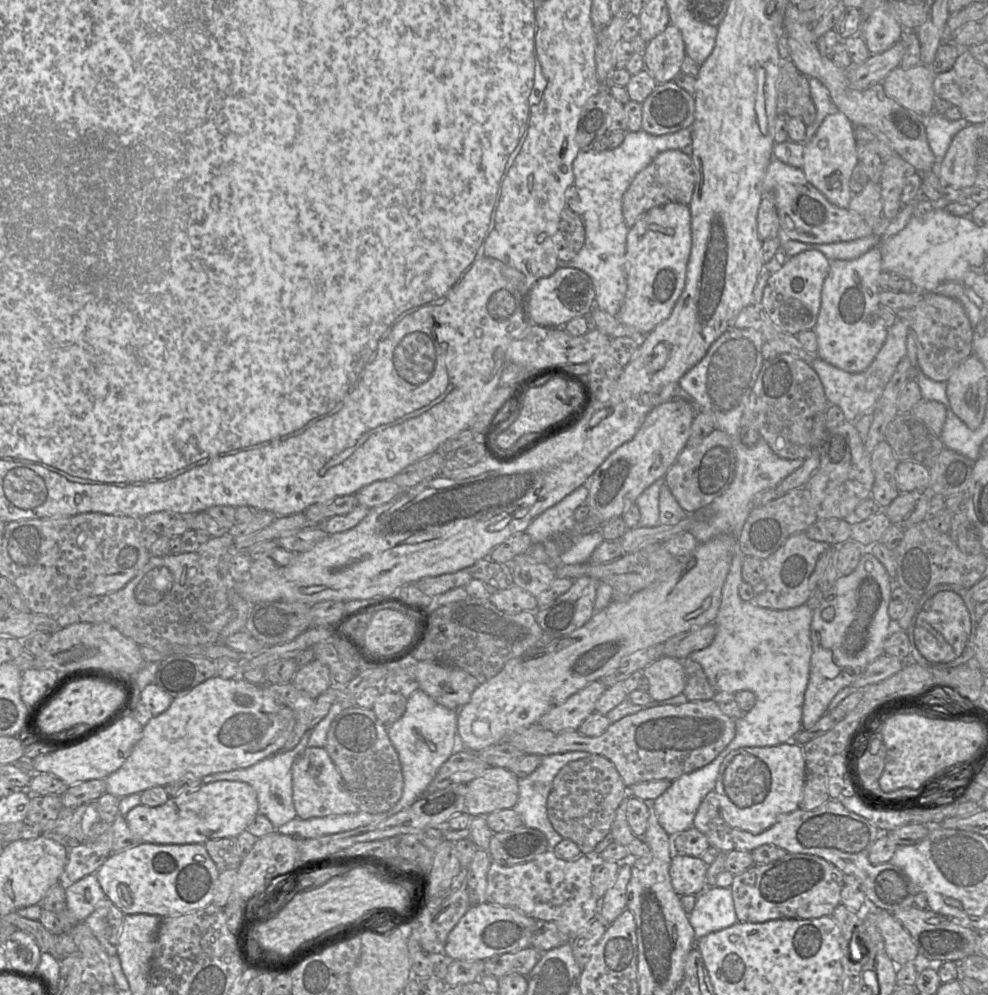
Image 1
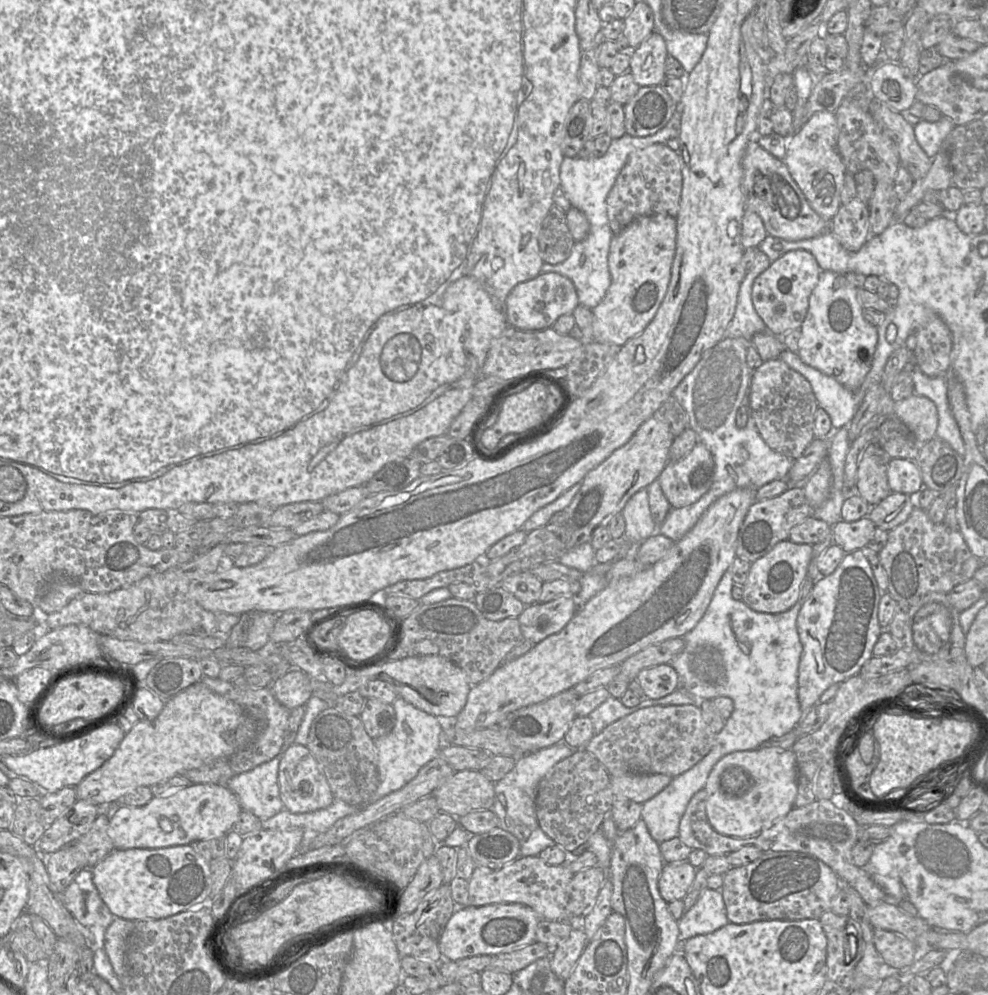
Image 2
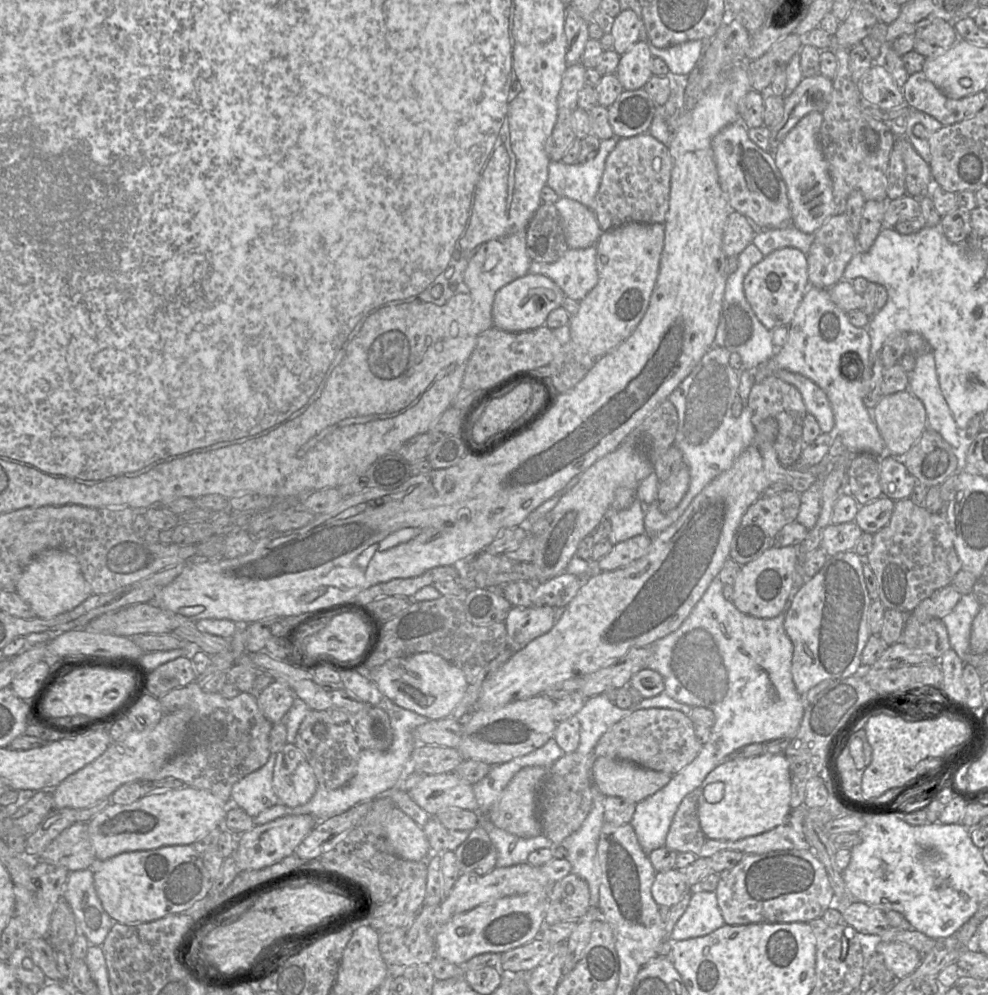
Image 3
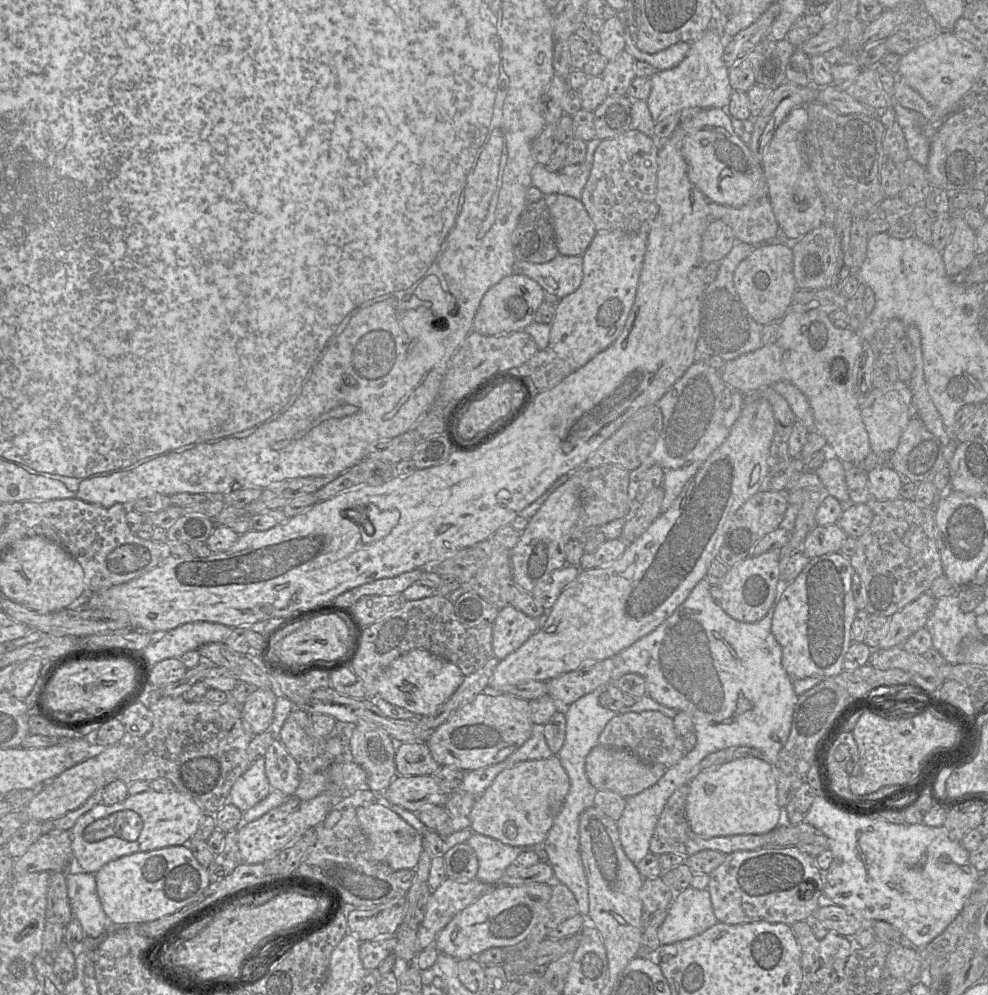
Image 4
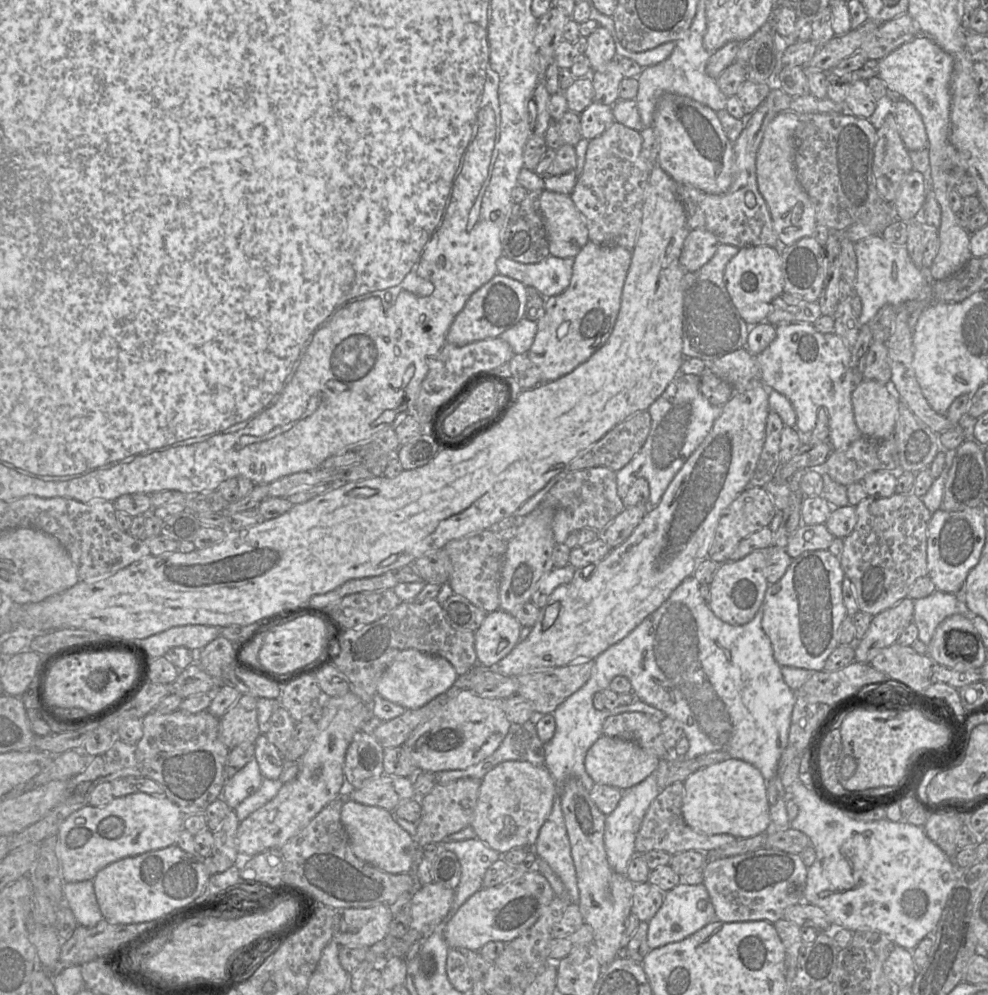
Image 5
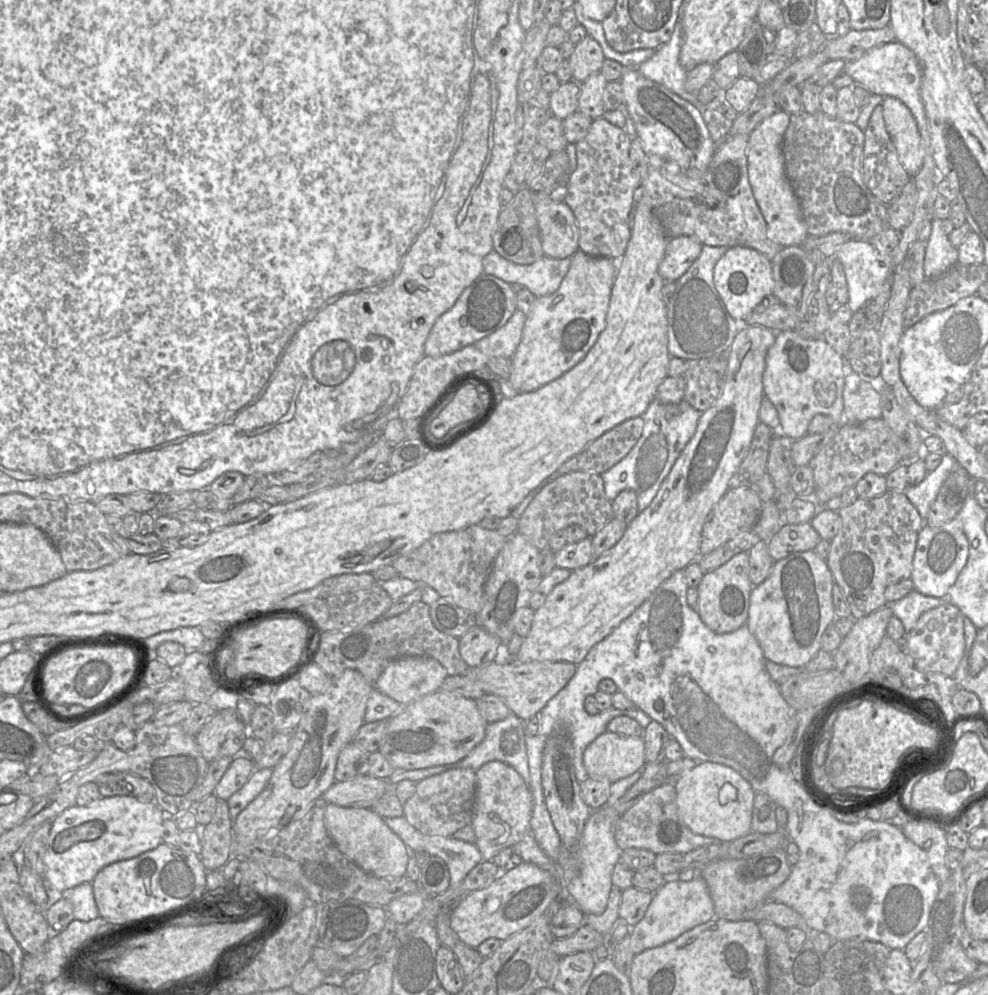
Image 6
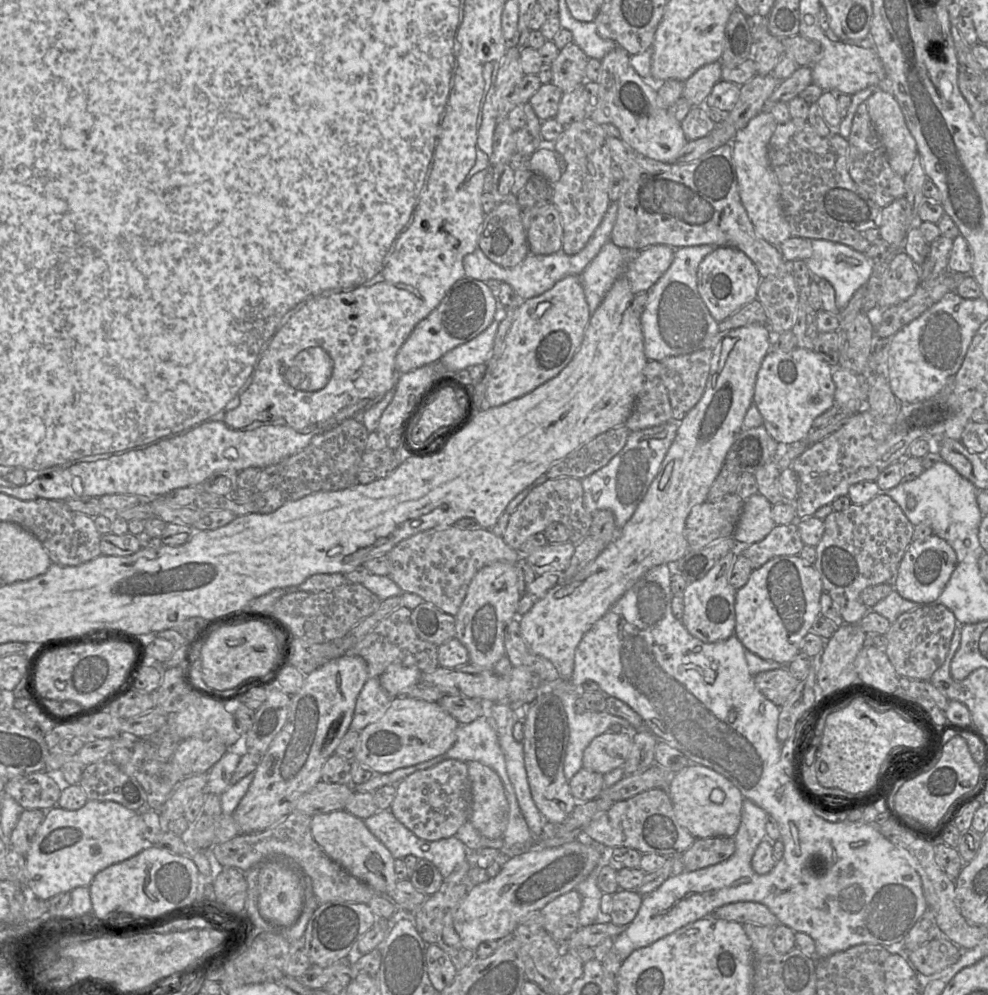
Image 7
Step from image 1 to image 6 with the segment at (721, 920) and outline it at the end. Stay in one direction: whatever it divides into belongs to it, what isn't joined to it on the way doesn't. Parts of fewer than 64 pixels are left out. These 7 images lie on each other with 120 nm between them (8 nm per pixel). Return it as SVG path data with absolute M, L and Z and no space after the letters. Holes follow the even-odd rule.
M700 876L688 882L665 882L653 893L653 899L644 917L631 928L631 948L636 955L664 945L714 918L714 903L705 881Z

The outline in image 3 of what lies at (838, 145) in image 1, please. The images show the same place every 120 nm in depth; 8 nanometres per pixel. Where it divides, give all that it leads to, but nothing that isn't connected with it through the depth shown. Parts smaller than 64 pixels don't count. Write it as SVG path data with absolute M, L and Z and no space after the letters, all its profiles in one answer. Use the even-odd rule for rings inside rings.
M810 112L805 115L772 153L787 186L792 225L808 234L816 232L833 214L832 181L818 141L822 121L821 112Z

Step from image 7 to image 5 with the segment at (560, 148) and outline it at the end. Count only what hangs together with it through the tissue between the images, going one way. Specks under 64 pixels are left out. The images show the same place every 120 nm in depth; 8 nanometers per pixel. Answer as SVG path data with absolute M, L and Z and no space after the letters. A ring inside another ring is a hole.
M618 122L589 141L582 174L571 199L588 229L589 241L633 250L641 227L642 207L654 164L642 154L642 136Z

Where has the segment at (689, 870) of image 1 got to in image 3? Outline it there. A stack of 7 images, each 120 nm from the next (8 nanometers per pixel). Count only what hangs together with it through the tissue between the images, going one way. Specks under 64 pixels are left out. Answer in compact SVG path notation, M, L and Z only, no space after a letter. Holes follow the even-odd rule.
M674 868L656 874L651 893L659 906L671 907L677 904L690 888L684 873Z

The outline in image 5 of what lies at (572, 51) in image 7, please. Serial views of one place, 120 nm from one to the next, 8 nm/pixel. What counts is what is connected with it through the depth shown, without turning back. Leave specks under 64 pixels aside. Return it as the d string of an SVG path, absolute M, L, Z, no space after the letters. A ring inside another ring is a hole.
M598 26L587 37L587 47L583 53L589 60L592 72L597 71L616 59L615 37L603 26Z

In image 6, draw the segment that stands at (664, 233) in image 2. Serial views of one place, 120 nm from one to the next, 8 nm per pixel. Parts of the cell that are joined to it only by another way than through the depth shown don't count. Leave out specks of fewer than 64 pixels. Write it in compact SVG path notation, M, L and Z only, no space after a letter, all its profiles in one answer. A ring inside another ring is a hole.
M577 251L572 256L570 268L557 291L536 298L530 312L526 315L521 341L511 357L512 368L507 380L510 389L515 393L534 391L562 376L586 356L605 329L611 291L618 271L618 260L595 257Z

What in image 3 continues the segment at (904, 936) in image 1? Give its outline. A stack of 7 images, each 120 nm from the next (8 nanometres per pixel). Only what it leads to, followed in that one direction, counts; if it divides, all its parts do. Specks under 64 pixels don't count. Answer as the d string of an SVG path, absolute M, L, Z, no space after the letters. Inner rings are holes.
M880 942L877 953L883 956L884 965L897 979L913 973L921 959L921 954L915 948L901 942Z

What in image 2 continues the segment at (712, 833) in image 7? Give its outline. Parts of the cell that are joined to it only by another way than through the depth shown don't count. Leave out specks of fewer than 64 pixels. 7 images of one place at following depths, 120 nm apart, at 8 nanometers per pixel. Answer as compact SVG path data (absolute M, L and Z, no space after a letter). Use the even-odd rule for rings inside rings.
M759 747L730 753L713 767L704 789L707 793L707 818L715 831L734 837L757 835L795 807L796 756L791 748L781 747Z

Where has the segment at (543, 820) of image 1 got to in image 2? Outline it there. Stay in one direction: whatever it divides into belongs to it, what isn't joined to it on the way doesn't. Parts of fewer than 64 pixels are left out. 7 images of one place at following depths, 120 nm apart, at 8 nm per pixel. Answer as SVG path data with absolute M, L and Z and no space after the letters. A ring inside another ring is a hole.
M558 742L550 747L525 754L516 760L513 769L495 782L495 799L491 811L499 819L499 828L513 834L520 842L520 857L538 855L542 850L556 845L540 828L535 800L540 781L558 762L574 754L576 750Z

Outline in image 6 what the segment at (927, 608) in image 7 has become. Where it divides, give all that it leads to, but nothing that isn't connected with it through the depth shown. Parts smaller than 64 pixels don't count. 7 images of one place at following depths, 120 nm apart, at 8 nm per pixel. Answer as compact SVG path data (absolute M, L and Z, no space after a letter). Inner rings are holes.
M949 602L924 612L911 631L906 633L902 645L921 671L953 676L965 656L963 613Z

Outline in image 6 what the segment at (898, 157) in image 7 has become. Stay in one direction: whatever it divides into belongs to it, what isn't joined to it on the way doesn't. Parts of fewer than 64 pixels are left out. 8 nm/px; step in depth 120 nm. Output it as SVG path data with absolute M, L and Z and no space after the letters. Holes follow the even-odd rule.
M884 97L881 107L899 160L907 173L914 176L922 167L925 156L925 145L916 120L909 108L894 97Z

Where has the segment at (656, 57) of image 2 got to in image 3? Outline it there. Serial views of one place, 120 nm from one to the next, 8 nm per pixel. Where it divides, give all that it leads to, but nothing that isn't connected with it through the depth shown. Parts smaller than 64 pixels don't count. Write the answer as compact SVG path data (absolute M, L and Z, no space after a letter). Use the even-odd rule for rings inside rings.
M639 40L620 57L615 75L623 89L642 89L653 76L650 44L646 40Z

